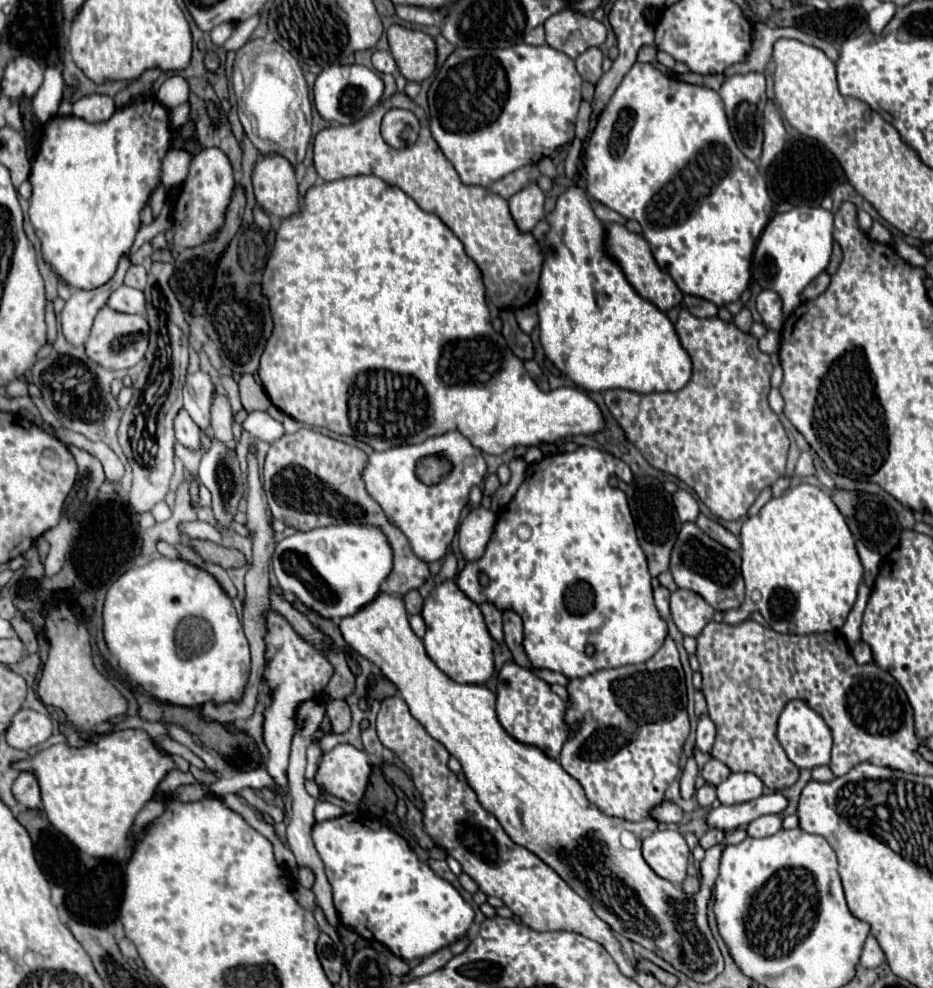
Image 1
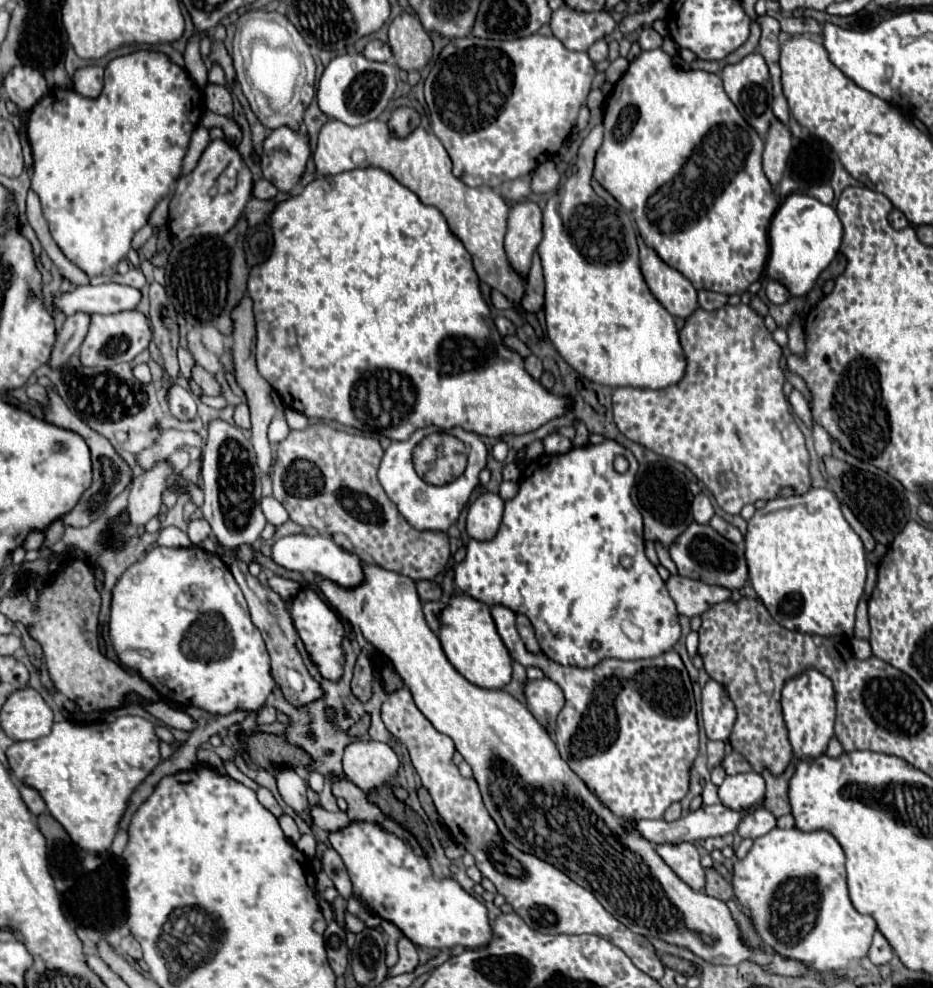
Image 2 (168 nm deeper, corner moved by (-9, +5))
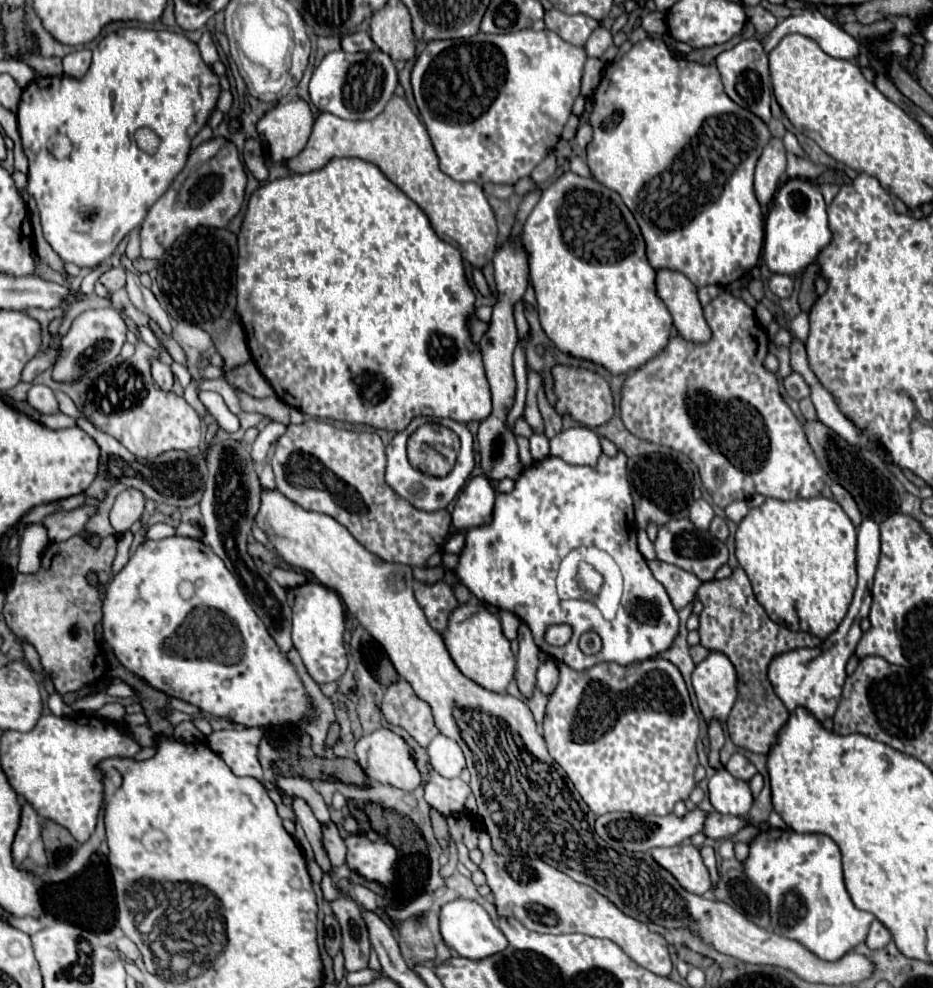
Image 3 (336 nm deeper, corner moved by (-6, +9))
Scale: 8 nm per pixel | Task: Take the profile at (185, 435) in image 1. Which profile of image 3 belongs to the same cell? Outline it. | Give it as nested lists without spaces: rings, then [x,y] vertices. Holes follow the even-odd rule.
[[[152,359],[150,361],[150,371],[152,371],[152,379],[154,383],[164,389],[164,391],[170,391],[172,389],[172,381],[174,381],[174,375],[170,371],[170,365],[162,363],[160,359]]]

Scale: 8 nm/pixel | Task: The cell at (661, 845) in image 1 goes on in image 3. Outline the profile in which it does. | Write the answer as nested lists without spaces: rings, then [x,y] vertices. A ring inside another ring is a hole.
[[[694,845],[660,847],[652,849],[650,855],[660,867],[670,871],[688,893],[706,895],[712,889],[708,869],[702,863],[700,851]]]

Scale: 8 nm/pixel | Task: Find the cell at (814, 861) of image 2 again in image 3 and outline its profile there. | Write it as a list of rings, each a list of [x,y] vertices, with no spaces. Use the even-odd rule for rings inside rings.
[[[778,829],[760,833],[750,845],[750,857],[744,863],[744,871],[750,877],[750,881],[768,895],[770,919],[772,919],[774,931],[780,933],[782,921],[784,921],[784,937],[800,941],[806,949],[814,951],[820,959],[836,961],[866,939],[870,923],[874,921],[874,915],[856,909],[856,905],[852,903],[852,899],[846,891],[846,885],[844,885],[844,877],[842,877],[840,849],[830,837],[800,835],[794,831],[782,833]]]

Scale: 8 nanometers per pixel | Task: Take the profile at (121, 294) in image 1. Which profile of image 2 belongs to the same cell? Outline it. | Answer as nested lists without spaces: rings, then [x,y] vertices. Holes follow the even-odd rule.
[[[103,283],[97,287],[85,285],[55,295],[55,305],[65,315],[73,315],[77,311],[119,313],[119,311],[135,309],[139,301],[141,301],[141,291],[121,283]]]

